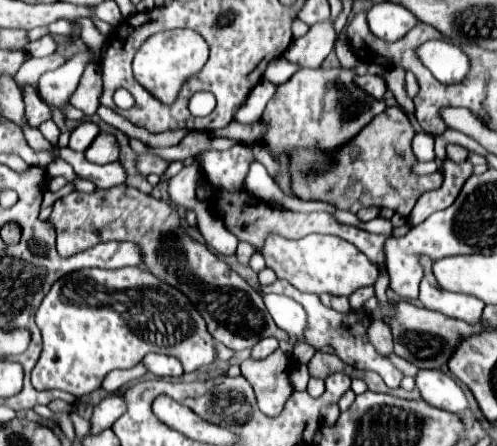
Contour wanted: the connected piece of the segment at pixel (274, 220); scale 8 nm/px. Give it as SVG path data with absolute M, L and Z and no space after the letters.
M237 143L237 145L233 145L227 151L205 151L205 153L199 155L199 159L201 159L201 169L203 169L205 179L215 189L213 209L215 209L217 217L227 225L227 229L233 235L239 237L239 241L249 243L255 249L255 253L261 253L263 251L263 245L265 245L267 235L281 235L281 237L287 237L287 239L299 239L299 237L305 237L309 233L329 233L329 235L339 235L341 239L353 243L379 269L385 267L385 241L389 239L389 235L375 235L375 233L367 233L367 231L355 229L351 225L339 223L327 211L293 213L293 211L287 211L287 209L273 207L267 201L251 195L245 189L245 179L247 179L247 173L249 173L249 165L255 161L253 145Z

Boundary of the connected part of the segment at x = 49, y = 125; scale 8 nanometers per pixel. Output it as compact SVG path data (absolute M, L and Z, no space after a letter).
M53 121L41 123L41 125L39 125L39 131L41 131L53 145L57 145L57 139L59 139L59 127L57 127Z

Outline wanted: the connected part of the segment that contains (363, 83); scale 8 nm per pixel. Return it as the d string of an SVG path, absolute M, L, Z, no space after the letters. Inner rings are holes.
M367 73L367 75L361 75L359 79L355 79L355 83L359 83L359 87L363 87L363 91L367 91L369 95L375 95L377 99L381 99L387 91L387 83L383 77L379 75L373 75L373 73Z

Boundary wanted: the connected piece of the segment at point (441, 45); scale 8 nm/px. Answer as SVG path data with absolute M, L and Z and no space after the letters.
M446 40L425 42L417 49L417 55L423 65L433 73L433 77L447 85L461 83L471 69L467 53L463 53L459 46Z

